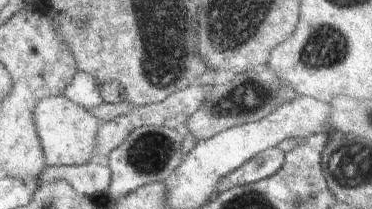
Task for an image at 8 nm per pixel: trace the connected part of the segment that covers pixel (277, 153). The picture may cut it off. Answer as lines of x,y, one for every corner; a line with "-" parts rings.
278,147
265,149
261,154
257,154
257,158
251,158
247,164
239,167
233,174
229,174
227,178
223,178
219,182
219,192
221,190
229,190
237,184
251,184
251,182
259,182
263,178
273,176
279,168
283,166
283,152

